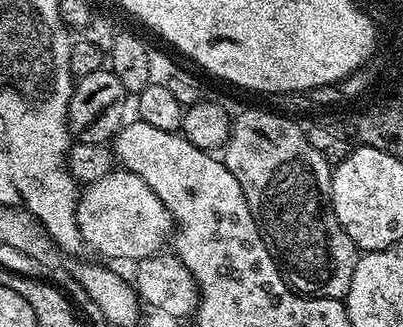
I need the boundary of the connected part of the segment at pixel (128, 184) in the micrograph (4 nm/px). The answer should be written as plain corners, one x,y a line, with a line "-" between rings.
113,170
94,183
87,183
78,198
78,229
82,235
83,245
95,248
107,261
130,260
137,262
149,256
159,255
163,251
162,243
168,240
168,213
160,198
152,194
148,182
135,172

